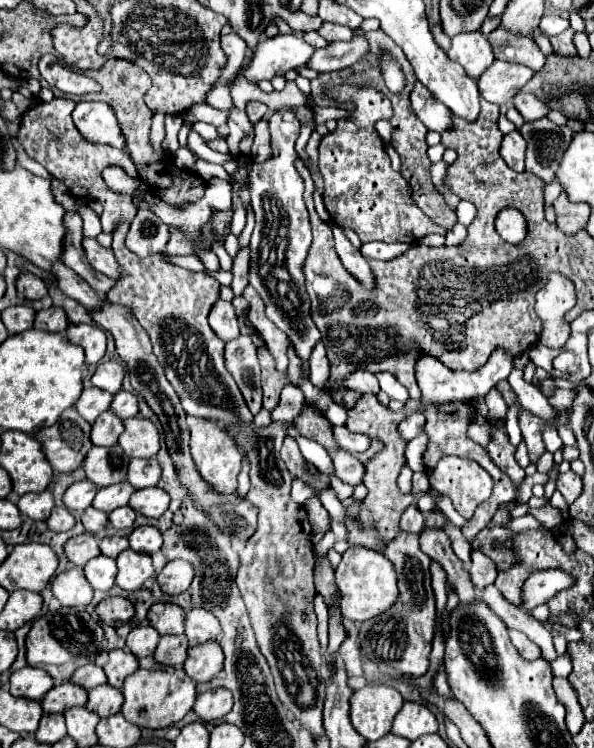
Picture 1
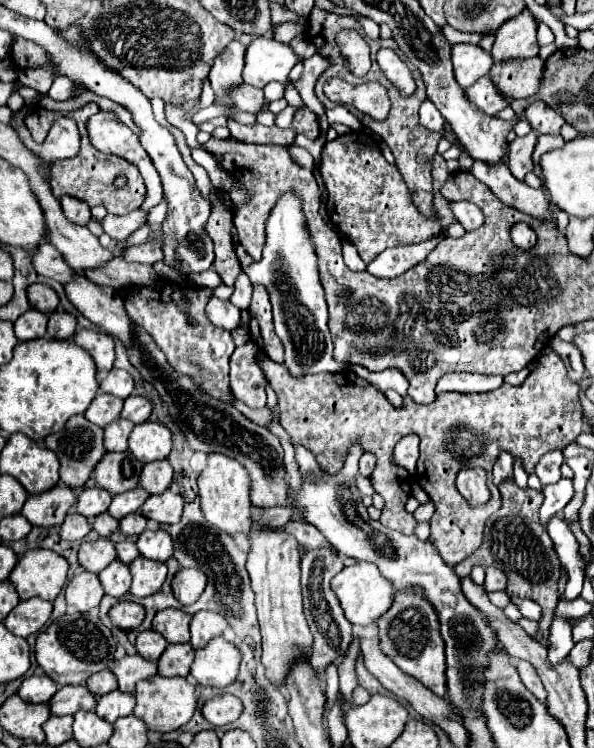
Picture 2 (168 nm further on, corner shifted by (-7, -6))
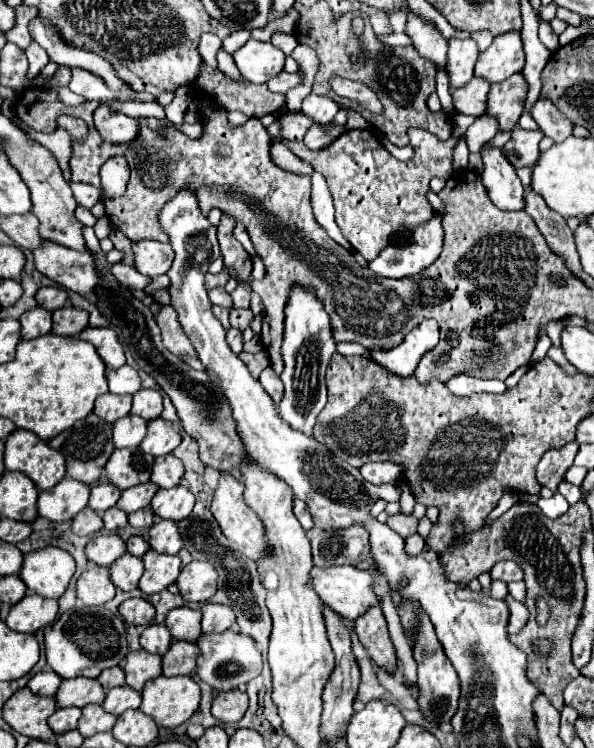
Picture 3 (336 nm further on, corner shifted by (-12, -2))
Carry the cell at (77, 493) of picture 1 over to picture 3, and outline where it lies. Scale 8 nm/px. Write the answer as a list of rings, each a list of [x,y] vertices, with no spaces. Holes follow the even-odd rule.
[[[106,482],[106,484],[96,484],[96,486],[90,488],[88,506],[90,506],[92,510],[96,510],[96,512],[106,512],[108,508],[116,506],[118,498],[120,498],[120,490],[118,490],[114,484],[110,484],[110,482]]]

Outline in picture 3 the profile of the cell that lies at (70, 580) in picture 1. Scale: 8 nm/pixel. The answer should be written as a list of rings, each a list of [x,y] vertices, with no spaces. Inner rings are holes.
[[[90,566],[76,582],[76,596],[86,606],[102,606],[112,600],[114,594],[116,588],[110,580],[110,572],[102,566]]]

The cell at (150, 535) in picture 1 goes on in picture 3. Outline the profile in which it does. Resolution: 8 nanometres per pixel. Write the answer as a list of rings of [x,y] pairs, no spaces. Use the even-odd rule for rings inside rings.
[[[160,520],[158,524],[154,524],[148,532],[148,544],[160,554],[178,554],[178,550],[182,548],[182,540],[176,522]]]

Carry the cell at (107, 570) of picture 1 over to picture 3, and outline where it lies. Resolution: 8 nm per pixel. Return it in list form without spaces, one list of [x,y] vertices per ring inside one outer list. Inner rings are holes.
[[[128,552],[110,566],[110,578],[114,586],[124,592],[134,590],[138,586],[140,576],[142,576],[142,560]]]

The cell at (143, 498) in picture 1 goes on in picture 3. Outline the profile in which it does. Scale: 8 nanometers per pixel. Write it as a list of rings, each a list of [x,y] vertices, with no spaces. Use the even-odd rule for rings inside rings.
[[[174,486],[172,490],[158,490],[152,498],[150,508],[160,518],[168,518],[174,522],[184,520],[194,506],[194,494],[186,486]]]

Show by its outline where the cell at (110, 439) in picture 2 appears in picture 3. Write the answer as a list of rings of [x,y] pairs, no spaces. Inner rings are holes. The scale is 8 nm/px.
[[[128,414],[114,422],[114,446],[128,448],[138,446],[146,436],[146,420],[134,414]]]

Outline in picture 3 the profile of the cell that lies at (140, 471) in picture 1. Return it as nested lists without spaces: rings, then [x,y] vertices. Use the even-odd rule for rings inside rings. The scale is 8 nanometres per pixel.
[[[172,454],[168,456],[158,456],[152,468],[152,482],[158,484],[160,488],[174,488],[184,474],[184,466],[178,458]]]

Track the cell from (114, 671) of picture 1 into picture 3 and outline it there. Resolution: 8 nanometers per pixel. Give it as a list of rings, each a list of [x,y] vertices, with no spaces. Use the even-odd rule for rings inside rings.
[[[146,650],[130,652],[126,656],[124,672],[126,672],[126,684],[140,692],[148,680],[162,674],[162,658]]]

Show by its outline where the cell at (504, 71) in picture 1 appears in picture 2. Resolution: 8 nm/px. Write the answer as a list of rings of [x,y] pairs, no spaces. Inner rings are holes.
[[[481,76],[473,86],[465,88],[465,96],[467,100],[471,100],[471,104],[475,104],[481,112],[489,116],[495,116],[499,110],[509,106],[509,102],[497,92],[497,88],[487,76]]]

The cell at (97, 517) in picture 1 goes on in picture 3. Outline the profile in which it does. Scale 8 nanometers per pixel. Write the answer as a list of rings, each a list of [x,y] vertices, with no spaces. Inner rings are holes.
[[[110,508],[110,510],[106,510],[104,516],[102,516],[102,520],[104,520],[104,528],[110,530],[110,532],[116,532],[118,528],[122,528],[122,526],[128,524],[128,516],[126,516],[126,512],[122,512],[120,508]]]

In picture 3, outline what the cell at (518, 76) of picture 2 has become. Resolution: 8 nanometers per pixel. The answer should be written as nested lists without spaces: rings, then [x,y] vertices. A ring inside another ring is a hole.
[[[522,72],[512,74],[500,84],[492,84],[488,94],[488,114],[498,118],[500,130],[512,130],[522,114],[528,84]]]

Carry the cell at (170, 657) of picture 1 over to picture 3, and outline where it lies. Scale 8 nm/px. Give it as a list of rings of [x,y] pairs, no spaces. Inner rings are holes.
[[[174,640],[172,648],[164,654],[164,676],[178,676],[178,674],[192,674],[196,668],[198,646],[186,640]]]

